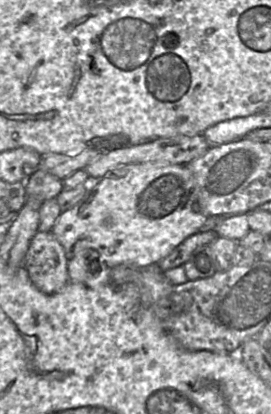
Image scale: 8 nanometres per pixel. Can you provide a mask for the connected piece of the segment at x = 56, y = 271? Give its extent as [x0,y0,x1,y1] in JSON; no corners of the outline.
[24,231,69,294]

